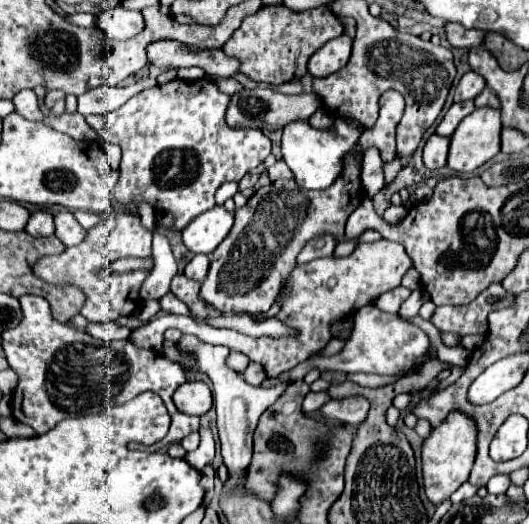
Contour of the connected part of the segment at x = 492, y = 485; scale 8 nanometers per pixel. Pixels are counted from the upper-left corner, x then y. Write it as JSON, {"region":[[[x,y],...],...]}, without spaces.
{"region":[[[498,474],[498,476],[494,476],[494,478],[488,482],[486,488],[488,488],[490,494],[502,494],[502,492],[508,490],[508,486],[510,486],[510,476]]]}

